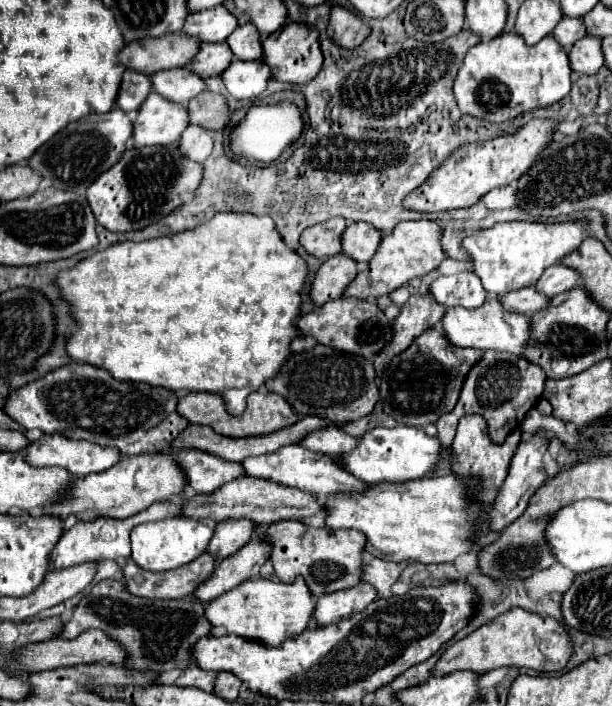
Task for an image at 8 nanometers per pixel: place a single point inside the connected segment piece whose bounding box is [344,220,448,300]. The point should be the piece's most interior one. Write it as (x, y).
(413, 248)

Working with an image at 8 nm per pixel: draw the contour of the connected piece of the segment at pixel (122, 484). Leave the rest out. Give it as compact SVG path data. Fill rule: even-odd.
M144 452L138 456L124 456L116 466L112 466L110 470L98 472L98 474L90 474L84 478L74 478L68 490L68 498L58 502L58 506L50 506L44 510L44 514L56 514L66 518L68 514L76 514L78 520L92 520L94 516L114 516L114 518L124 518L130 514L136 514L144 508L148 508L154 502L160 500L170 500L182 494L182 490L186 488L188 480L178 464L178 460L174 460L174 456L170 452Z

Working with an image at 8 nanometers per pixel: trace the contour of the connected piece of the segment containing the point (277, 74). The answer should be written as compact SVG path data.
M286 24L262 40L264 62L270 66L270 74L278 82L306 84L314 80L322 66L322 50L318 44L318 30L306 24Z

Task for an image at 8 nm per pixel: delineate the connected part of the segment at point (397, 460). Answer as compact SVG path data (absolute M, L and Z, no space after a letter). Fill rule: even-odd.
M396 426L396 428L374 428L368 432L356 452L342 454L344 466L364 482L408 482L420 480L434 474L450 472L454 454L450 448L444 448L436 436L428 436L422 428Z

